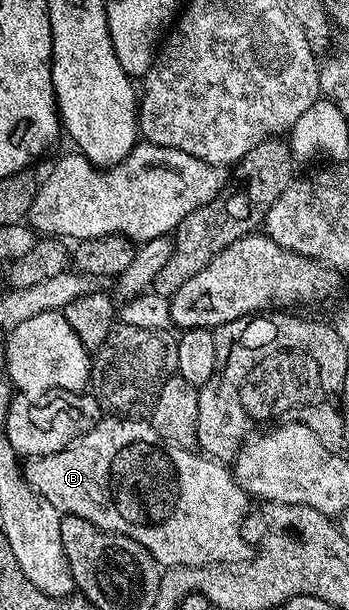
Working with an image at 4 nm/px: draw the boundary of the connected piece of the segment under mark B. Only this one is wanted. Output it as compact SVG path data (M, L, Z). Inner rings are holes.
M108 415L101 420L99 425L94 426L86 435L82 435L70 447L58 451L54 455L37 457L29 460L23 466L24 480L42 494L47 501L57 509L61 515L70 517L81 517L90 523L94 523L99 529L106 533L121 533L130 539L137 541L142 547L150 551L150 555L161 567L171 567L174 565L185 565L186 567L198 567L199 565L230 565L243 562L244 557L244 516L248 513L250 498L244 492L244 488L237 483L233 477L231 468L227 464L221 463L207 455L199 455L191 449L183 449L177 445L167 445L160 438L158 431L144 419L125 419L120 415Z

